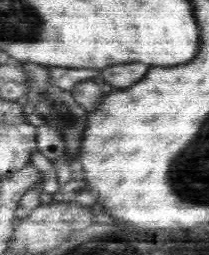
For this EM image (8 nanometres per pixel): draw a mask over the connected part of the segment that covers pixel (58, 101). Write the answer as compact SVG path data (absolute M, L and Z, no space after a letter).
M23 62L21 63L23 67L23 72L27 73L27 96L29 99L29 104L34 105L35 113L39 113L39 117L43 117L45 124L53 125L55 129L59 129L59 136L63 137L63 148L65 148L65 158L69 160L70 158L75 158L77 154L80 153L82 149L82 138L84 130L86 129L87 115L89 112L85 112L81 105L74 101L72 93L69 90L63 90L58 88L58 86L50 85L50 67L46 65L37 64L35 62Z

